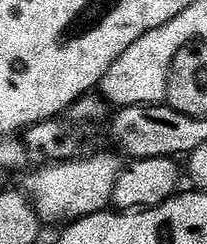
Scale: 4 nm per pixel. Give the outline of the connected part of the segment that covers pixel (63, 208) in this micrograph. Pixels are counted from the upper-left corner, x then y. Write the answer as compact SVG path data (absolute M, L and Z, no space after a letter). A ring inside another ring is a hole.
M87 157L71 161L61 161L58 165L45 165L29 172L22 184L41 222L64 221L71 223L81 217L103 213L112 205L114 183L122 168L122 161L116 157ZM117 157L117 158L116 158ZM120 160L120 161L119 161ZM32 173L32 174L31 174Z

